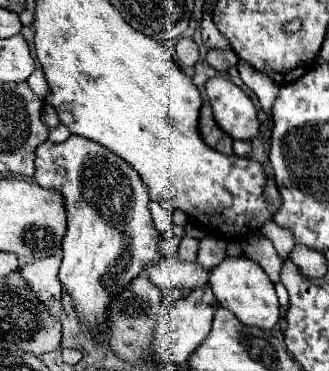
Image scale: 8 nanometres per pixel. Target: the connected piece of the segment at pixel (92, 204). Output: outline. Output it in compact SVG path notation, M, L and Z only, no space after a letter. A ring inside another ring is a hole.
M71 135L63 143L43 143L37 147L35 159L35 181L51 191L61 193L67 213L67 233L63 237L63 261L59 269L59 279L63 287L75 301L77 311L81 313L81 321L93 333L99 327L105 327L105 307L107 301L119 295L127 285L129 279L137 277L143 271L143 265L155 263L161 259L157 251L159 233L153 225L149 213L149 191L145 183L139 179L137 171L129 167L119 155L113 155L107 147L93 143L91 139Z

